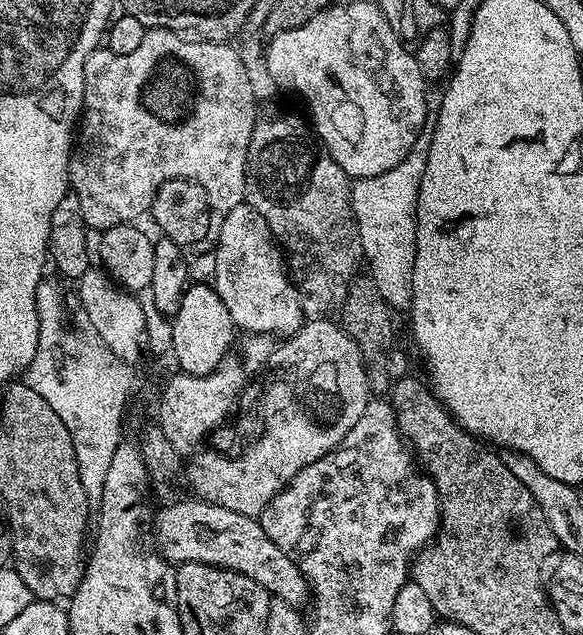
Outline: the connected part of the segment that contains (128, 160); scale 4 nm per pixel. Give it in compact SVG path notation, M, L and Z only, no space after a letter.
M148 29L145 40L133 52L128 54L114 54L106 48L97 48L85 60L83 69L83 108L77 123L77 133L73 138L71 159L67 165L67 180L70 193L81 200L81 216L85 216L87 227L108 230L114 226L134 223L150 211L153 200L161 188L169 180L184 178L193 180L205 188L205 196L209 200L212 211L222 215L233 208L244 205L247 193L245 192L245 168L247 167L247 153L249 140L253 136L253 128L257 121L255 114L255 90L251 87L251 78L247 75L247 66L243 58L227 42L209 42L196 40L191 36L173 30Z

